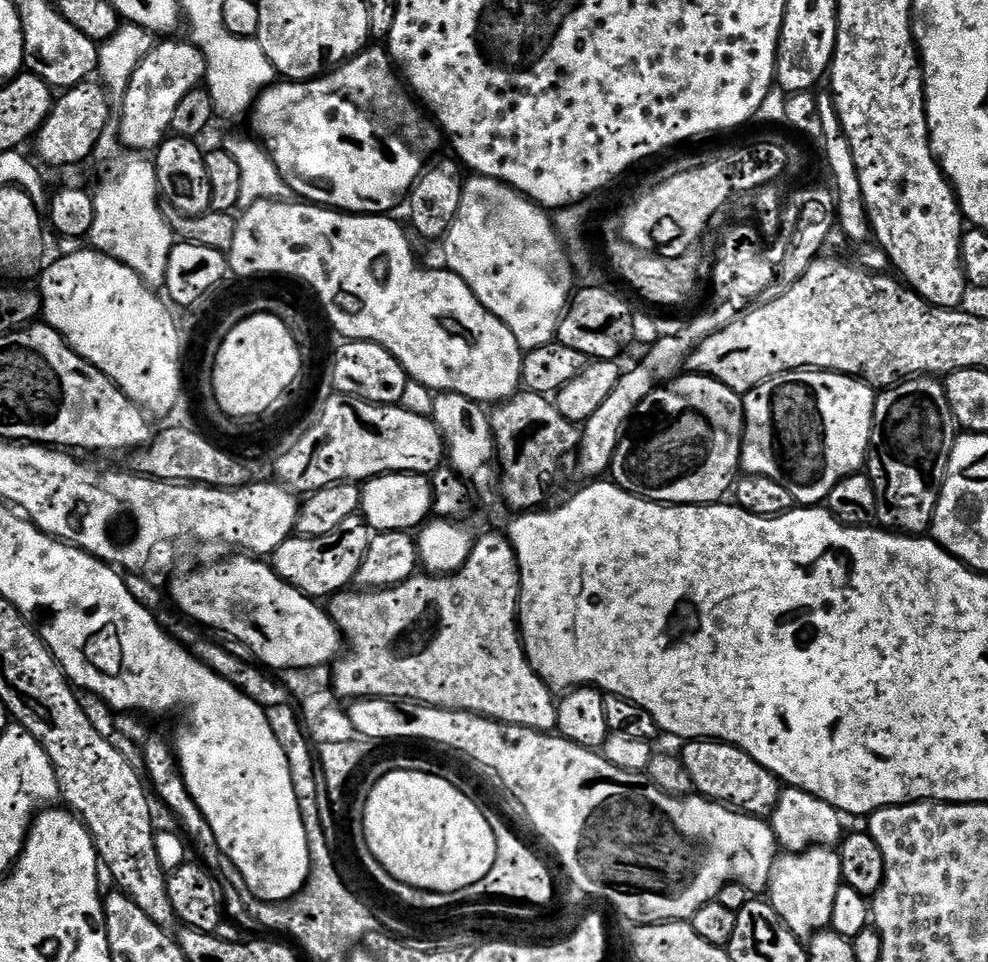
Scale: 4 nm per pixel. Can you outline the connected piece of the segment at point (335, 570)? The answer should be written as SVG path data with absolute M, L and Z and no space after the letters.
M357 514L346 518L346 522L330 530L330 534L322 534L318 538L293 534L272 552L270 563L272 569L299 592L313 598L331 598L355 581L358 566L362 566L362 558L366 558L366 550L370 550L373 535L363 515Z

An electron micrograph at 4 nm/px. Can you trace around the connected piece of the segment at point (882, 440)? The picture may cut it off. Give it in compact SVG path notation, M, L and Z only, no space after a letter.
M921 374L877 395L866 475L874 486L876 520L885 529L901 534L924 534L931 529L957 435L958 425L939 379Z

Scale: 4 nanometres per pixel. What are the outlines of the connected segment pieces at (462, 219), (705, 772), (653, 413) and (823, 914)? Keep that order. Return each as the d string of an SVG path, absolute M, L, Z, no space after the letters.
M473 175L464 183L458 215L442 243L446 250L446 268L458 274L484 308L510 329L521 351L536 349L557 337L576 279L568 254L554 228L553 219L545 209L500 180Z
M689 740L683 747L682 759L686 771L690 773L693 789L699 795L751 816L771 817L772 811L778 806L782 785L774 773L766 770L766 766L758 766L750 754L720 740Z
M681 374L671 382L657 386L649 396L638 406L636 413L632 415L632 423L628 426L628 431L618 442L618 450L614 450L614 462L610 469L611 483L618 485L622 490L630 494L640 496L643 500L653 500L659 504L718 504L725 499L724 496L733 491L741 471L740 451L744 441L744 402L741 393L730 390L722 382L718 382L712 376L698 376L695 374Z
M813 846L803 852L789 852L777 859L766 889L766 899L789 930L801 942L807 942L829 927L834 898L843 879L840 853L835 847Z

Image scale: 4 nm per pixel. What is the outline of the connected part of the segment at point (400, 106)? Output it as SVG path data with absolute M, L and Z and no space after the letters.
M380 46L365 48L339 68L314 80L273 84L252 105L251 116L251 135L271 154L289 189L297 192L295 195L301 201L365 216L391 213L391 208L407 197L426 167L424 159L437 155L442 137L435 119L425 115L406 87L397 65Z

